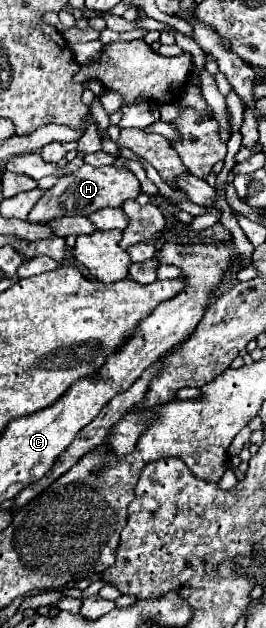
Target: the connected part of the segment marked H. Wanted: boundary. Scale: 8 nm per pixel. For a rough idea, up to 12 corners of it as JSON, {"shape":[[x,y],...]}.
{"shape":[[84,164],[28,214],[44,224],[136,200],[130,170]]}

